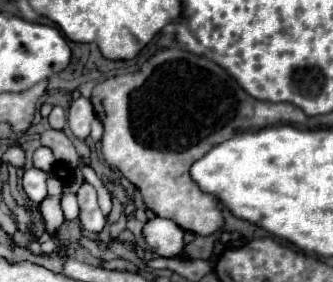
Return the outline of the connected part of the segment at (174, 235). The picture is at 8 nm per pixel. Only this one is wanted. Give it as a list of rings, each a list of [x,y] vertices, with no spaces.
[[[167,218],[149,220],[143,232],[145,232],[147,246],[151,246],[151,250],[157,256],[163,256],[163,258],[183,256],[183,250],[185,250],[183,230],[173,220],[167,220]]]

